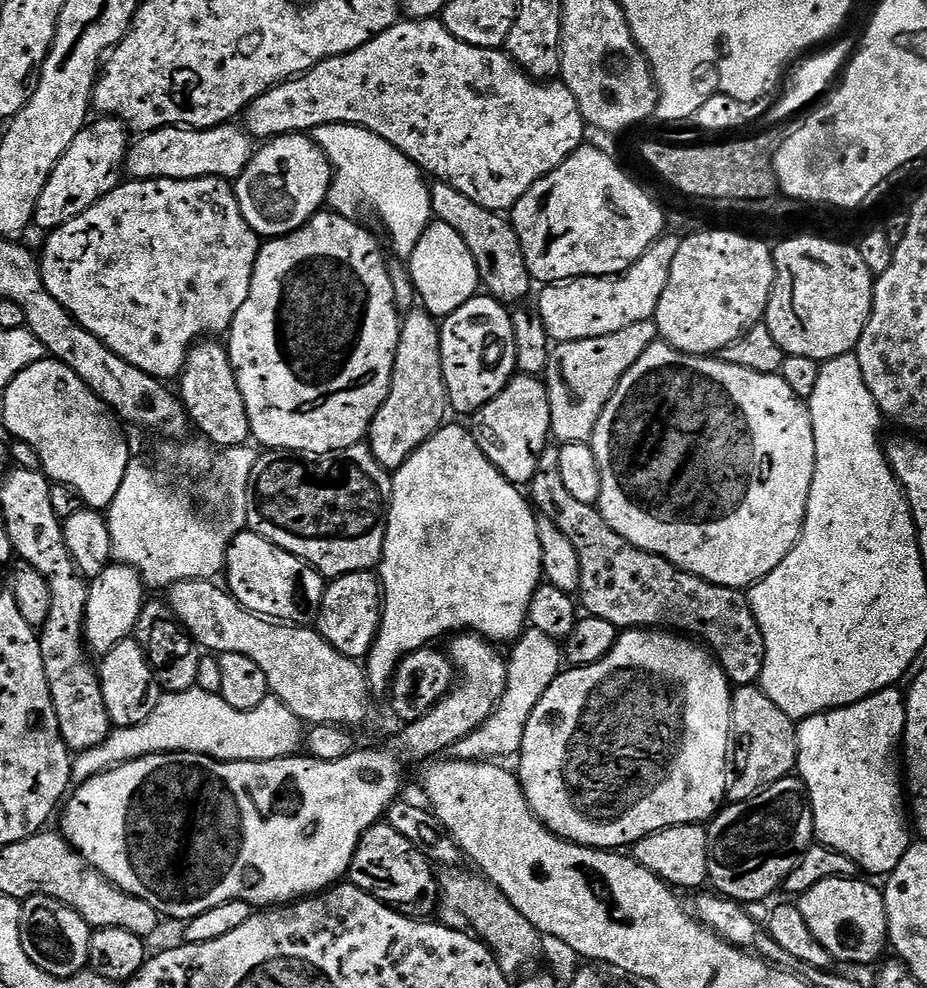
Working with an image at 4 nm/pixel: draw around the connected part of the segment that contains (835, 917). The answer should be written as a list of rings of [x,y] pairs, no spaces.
[[[843,876],[818,882],[818,886],[806,890],[798,900],[810,934],[814,934],[814,938],[826,946],[833,961],[839,963],[841,960],[844,964],[872,964],[890,944],[884,893],[860,879],[864,878]]]

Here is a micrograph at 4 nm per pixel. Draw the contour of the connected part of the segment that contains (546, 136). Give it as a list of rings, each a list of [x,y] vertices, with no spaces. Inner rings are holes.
[[[408,18],[403,22],[397,22],[382,34],[378,34],[370,42],[366,42],[366,46],[324,60],[302,76],[286,80],[283,84],[275,84],[273,88],[266,90],[257,100],[253,100],[248,105],[246,109],[247,116],[246,131],[249,136],[260,142],[267,142],[277,136],[308,134],[311,133],[313,128],[323,124],[353,124],[359,128],[365,128],[374,134],[378,134],[378,138],[386,138],[386,142],[390,142],[390,146],[402,150],[402,154],[406,154],[406,158],[414,161],[420,167],[421,172],[429,177],[436,176],[432,178],[435,178],[441,184],[454,186],[454,190],[466,194],[466,198],[478,202],[478,206],[486,206],[486,210],[501,214],[511,210],[520,201],[522,194],[526,194],[526,190],[530,190],[530,186],[534,186],[534,182],[538,182],[543,176],[550,174],[550,170],[554,170],[571,152],[581,147],[585,143],[584,131],[586,131],[584,116],[580,112],[578,102],[574,98],[574,94],[570,94],[570,90],[564,83],[544,83],[532,79],[512,61],[512,57],[508,55],[507,51],[498,48],[475,48],[470,46],[466,42],[454,38],[454,34],[446,31],[443,23],[436,18],[431,20]]]

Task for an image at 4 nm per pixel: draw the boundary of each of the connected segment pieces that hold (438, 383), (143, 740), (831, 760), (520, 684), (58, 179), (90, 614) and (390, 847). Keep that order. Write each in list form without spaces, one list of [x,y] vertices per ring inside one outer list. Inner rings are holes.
[[[413,310],[403,317],[400,325],[400,341],[394,358],[394,370],[392,371],[392,385],[388,391],[386,402],[378,410],[378,414],[372,419],[368,427],[366,443],[372,450],[372,456],[382,467],[389,470],[401,468],[424,443],[434,435],[445,423],[449,415],[450,405],[448,391],[442,374],[442,354],[440,353],[440,324],[437,317],[423,310]]]
[[[201,688],[185,692],[164,692],[154,714],[138,726],[116,728],[90,750],[72,761],[72,778],[84,784],[100,772],[159,752],[193,752],[215,760],[276,760],[301,751],[306,728],[277,696],[269,694],[254,710],[234,710],[221,696],[206,694]]]
[[[893,686],[881,692],[875,692],[872,696],[859,700],[857,704],[848,704],[844,708],[833,708],[830,712],[820,712],[817,716],[808,716],[799,721],[796,729],[796,741],[800,751],[796,756],[798,775],[808,788],[808,800],[812,804],[812,826],[815,839],[819,843],[825,844],[827,848],[838,850],[838,854],[846,854],[846,858],[853,860],[861,873],[873,872],[880,878],[887,877],[888,873],[895,870],[898,862],[902,862],[906,850],[910,847],[910,839],[908,840],[910,816],[906,811],[906,788],[902,783],[902,760],[898,755],[902,748],[904,727],[906,726],[906,710],[904,709],[906,696],[903,691],[899,692],[900,690],[899,687]]]
[[[529,627],[520,633],[511,648],[512,653],[509,651],[506,656],[508,662],[506,690],[482,727],[462,738],[450,750],[451,755],[457,760],[488,762],[493,758],[500,758],[496,756],[515,757],[522,746],[522,738],[526,734],[526,722],[530,722],[534,706],[538,706],[542,694],[546,694],[548,687],[555,682],[562,671],[561,645],[554,638],[550,638],[550,634],[542,634],[542,630]]]
[[[115,118],[96,119],[84,125],[78,138],[70,142],[66,154],[62,154],[58,166],[54,166],[46,182],[46,190],[42,190],[42,198],[38,198],[34,221],[37,229],[60,228],[66,222],[78,218],[78,214],[94,206],[122,182],[125,175],[124,159],[128,157],[130,147],[129,129]]]
[[[113,562],[108,565],[106,570],[102,570],[102,574],[95,576],[88,590],[86,618],[84,619],[84,639],[87,647],[93,653],[103,654],[114,650],[114,646],[118,646],[118,642],[129,639],[135,633],[136,623],[146,603],[146,595],[144,596],[144,592],[146,593],[144,577],[135,568],[129,566],[129,564]]]
[[[381,822],[373,828],[368,828],[366,834],[362,834],[354,858],[348,867],[347,879],[356,888],[361,888],[363,892],[370,894],[376,900],[381,900],[389,908],[401,912],[403,916],[428,918],[437,911],[440,903],[440,881],[437,873],[432,871],[434,871],[433,865],[411,842],[402,838],[402,834],[398,834],[398,830],[391,828],[387,822]]]

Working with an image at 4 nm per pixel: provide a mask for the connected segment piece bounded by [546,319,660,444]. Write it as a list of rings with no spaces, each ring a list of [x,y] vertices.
[[[651,319],[614,330],[614,334],[602,334],[602,338],[556,344],[546,373],[552,436],[558,438],[560,444],[589,443],[598,426],[598,418],[602,418],[602,410],[606,410],[606,402],[610,402],[626,370],[630,370],[630,366],[646,354],[648,347],[659,340],[660,332],[656,329],[655,319]]]

